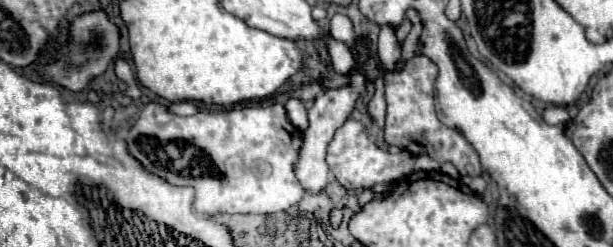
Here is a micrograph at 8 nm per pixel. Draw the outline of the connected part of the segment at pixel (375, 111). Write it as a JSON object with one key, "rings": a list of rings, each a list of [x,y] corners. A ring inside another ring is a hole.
{"rings":[[[377,79],[375,93],[373,93],[371,101],[367,103],[367,113],[379,129],[383,129],[383,123],[385,123],[385,107],[387,105],[385,105],[385,97],[383,97],[383,79]]]}

